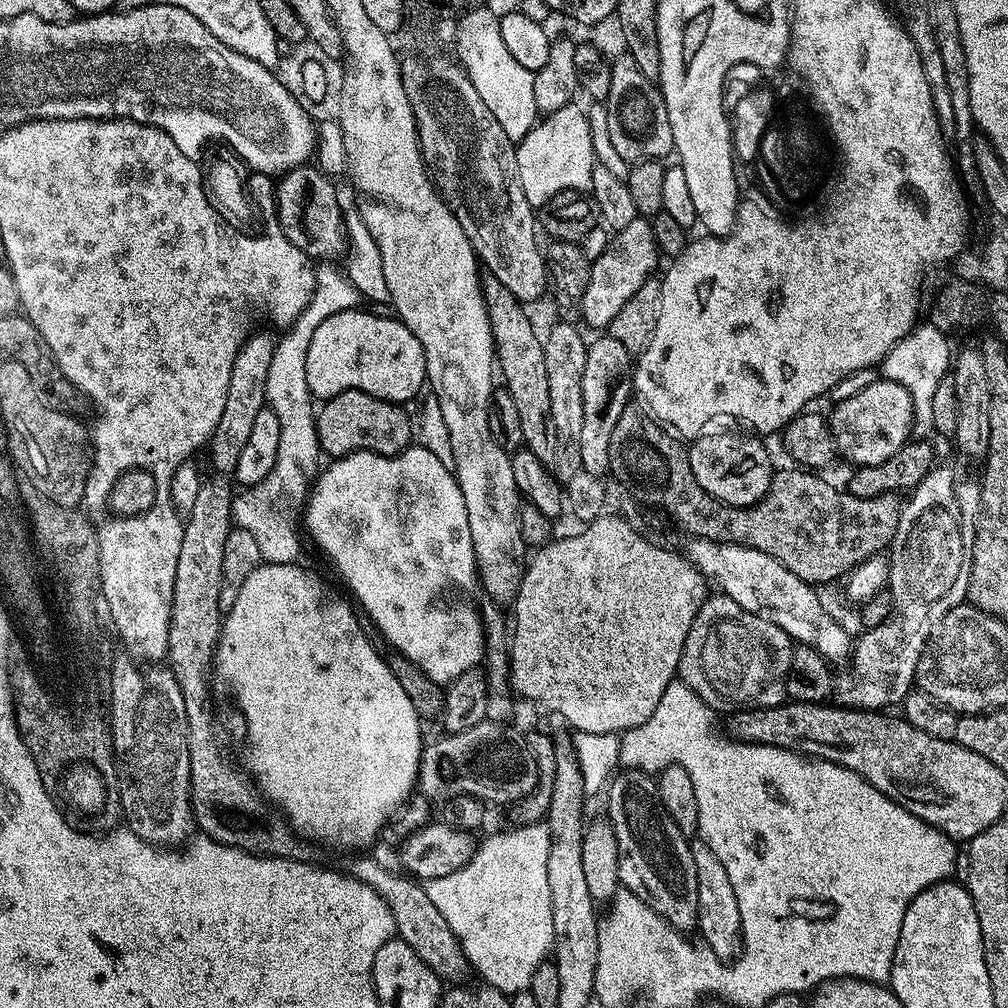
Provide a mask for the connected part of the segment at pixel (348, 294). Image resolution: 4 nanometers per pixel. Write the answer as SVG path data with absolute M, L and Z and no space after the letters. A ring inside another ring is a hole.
M319 265L316 268L316 288L306 310L291 327L283 331L277 339L274 358L270 358L270 378L266 378L266 404L278 414L278 458L274 458L274 470L270 470L264 480L245 487L241 496L239 493L232 497L232 523L246 530L246 534L251 534L254 542L258 542L260 559L265 564L297 563L300 540L296 537L292 516L280 505L280 500L303 501L321 467L322 453L316 429L314 397L310 386L306 385L306 353L310 348L310 339L326 318L336 313L353 311L361 298L341 271L339 273L332 266Z

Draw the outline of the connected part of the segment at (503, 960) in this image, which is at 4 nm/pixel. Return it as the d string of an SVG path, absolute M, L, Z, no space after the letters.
M547 823L526 824L509 827L509 832L500 832L489 840L480 840L472 860L464 868L446 874L446 878L427 881L430 902L444 909L446 922L460 939L464 953L471 963L484 964L483 983L505 994L529 991L538 965L549 959L554 948L554 914L552 891L547 877L546 864L550 858L550 842Z

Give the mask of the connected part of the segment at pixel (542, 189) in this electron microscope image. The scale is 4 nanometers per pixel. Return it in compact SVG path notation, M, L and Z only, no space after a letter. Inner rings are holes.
M573 102L562 106L562 110L557 112L549 112L532 129L526 134L526 138L522 138L516 144L516 173L518 174L518 182L522 186L522 194L526 194L526 202L530 202L530 206L534 210L539 210L544 207L545 202L554 194L565 192L566 190L574 190L575 192L587 193L592 187L592 172L597 168L598 163L594 154L594 146L590 142L590 122L588 121L588 113L583 107L579 108L579 103Z

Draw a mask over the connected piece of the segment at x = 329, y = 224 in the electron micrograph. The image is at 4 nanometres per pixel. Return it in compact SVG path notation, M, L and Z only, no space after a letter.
M301 166L292 168L279 177L280 185L274 188L276 217L282 226L282 234L298 250L310 258L316 256L343 257L348 243L344 230L344 208L333 182L319 167Z

